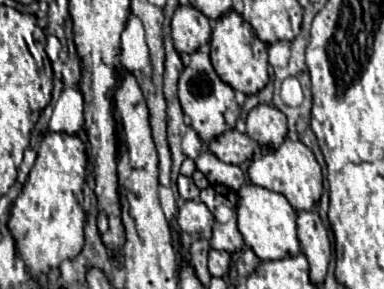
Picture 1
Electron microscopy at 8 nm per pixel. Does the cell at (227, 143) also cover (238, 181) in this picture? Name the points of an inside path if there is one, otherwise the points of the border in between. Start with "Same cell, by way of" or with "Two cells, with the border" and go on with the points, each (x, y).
Two cells, with the border (209, 151), (212, 154), (214, 154), (216, 158), (219, 158), (222, 162), (226, 162), (226, 164), (239, 165)

